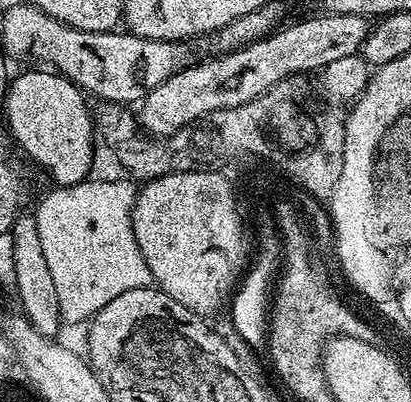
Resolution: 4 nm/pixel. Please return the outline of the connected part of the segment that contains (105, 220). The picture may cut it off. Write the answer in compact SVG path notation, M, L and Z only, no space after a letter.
M127 177L100 182L85 180L73 186L52 188L41 200L40 207L34 210L46 266L50 268L51 279L58 292L58 308L61 309L65 323L87 323L103 306L110 304L114 296L122 296L122 292L142 288L153 281L132 227L132 210L135 208L137 193L137 183Z

